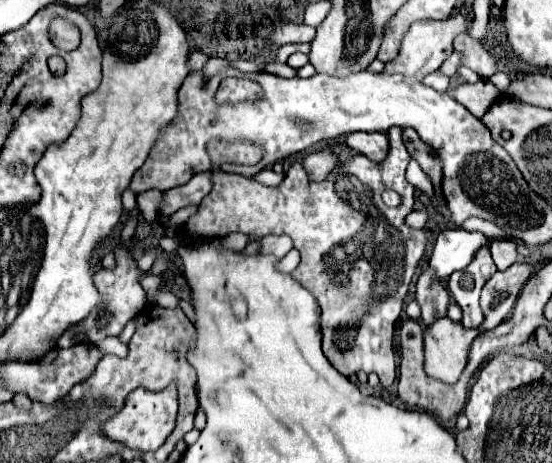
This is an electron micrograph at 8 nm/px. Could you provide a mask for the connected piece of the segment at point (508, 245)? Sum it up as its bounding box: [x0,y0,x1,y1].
[489,239,519,271]

